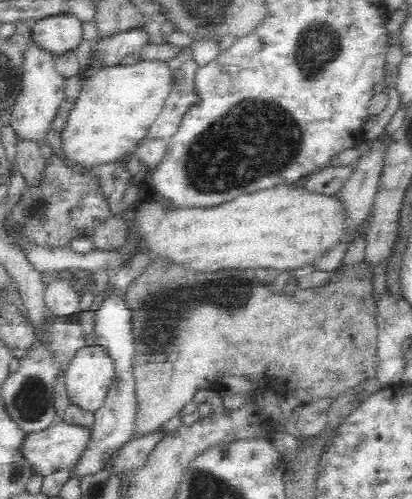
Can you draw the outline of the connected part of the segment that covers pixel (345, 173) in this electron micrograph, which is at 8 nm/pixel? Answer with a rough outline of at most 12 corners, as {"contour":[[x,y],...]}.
{"contour":[[326,165],[300,186],[308,193],[335,195],[353,165]]}

